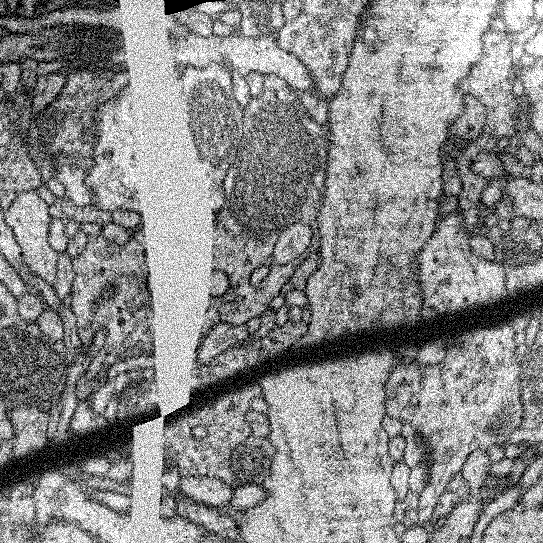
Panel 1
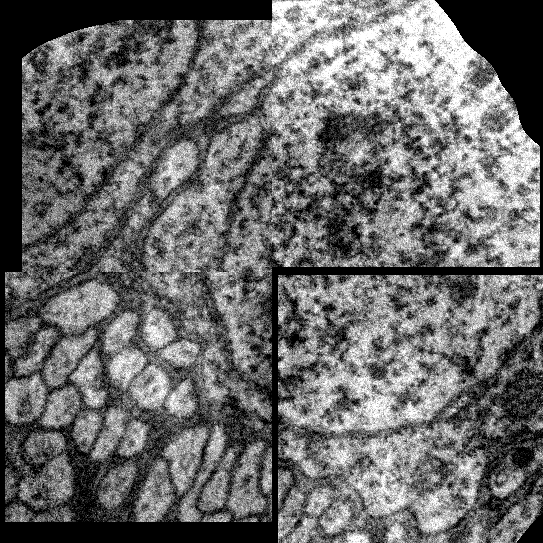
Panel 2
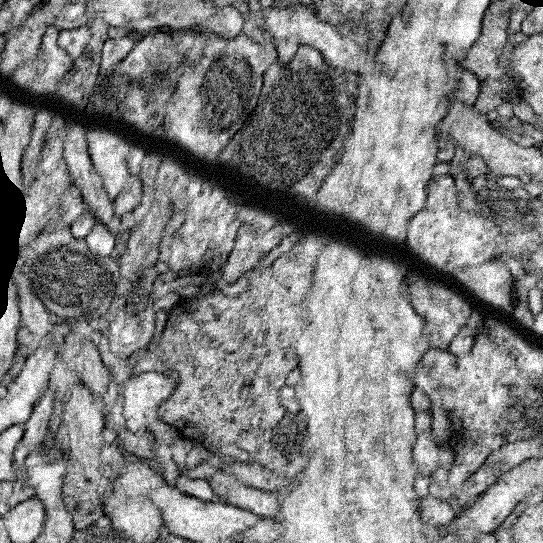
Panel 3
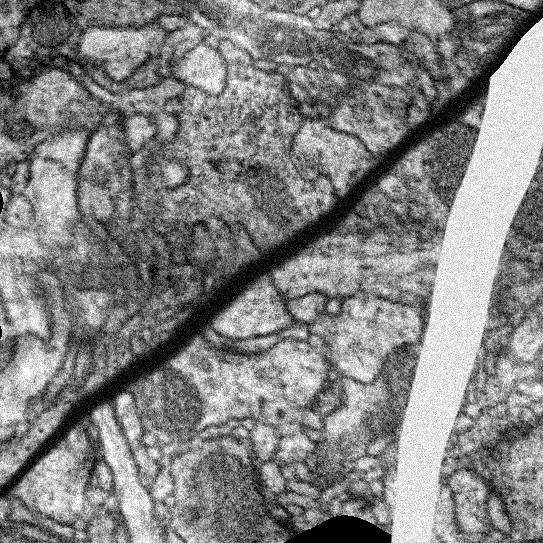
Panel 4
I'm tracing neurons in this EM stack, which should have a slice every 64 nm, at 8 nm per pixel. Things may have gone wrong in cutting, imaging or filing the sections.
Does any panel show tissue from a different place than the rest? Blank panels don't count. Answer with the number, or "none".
2

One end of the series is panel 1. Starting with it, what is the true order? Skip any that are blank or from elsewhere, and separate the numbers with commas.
1, 3, 4

